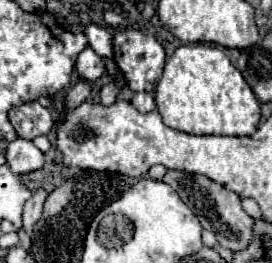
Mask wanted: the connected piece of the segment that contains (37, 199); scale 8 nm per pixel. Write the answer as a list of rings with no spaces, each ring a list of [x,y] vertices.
[[[37,190],[37,192],[31,196],[31,200],[27,200],[27,204],[25,204],[23,230],[25,230],[29,236],[33,234],[33,228],[35,228],[35,224],[37,224],[39,218],[41,218],[41,210],[43,210],[45,196],[47,196],[45,190]]]

